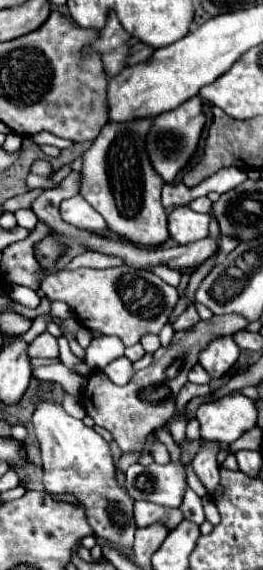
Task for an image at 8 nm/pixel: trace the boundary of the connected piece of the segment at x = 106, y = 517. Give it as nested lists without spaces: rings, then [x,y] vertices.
[[[39,399],[33,413],[33,427],[41,445],[45,489],[51,495],[73,493],[87,509],[87,521],[97,537],[115,547],[131,549],[133,533],[137,529],[133,521],[133,499],[115,479],[115,463],[109,453],[109,443],[51,399]]]

